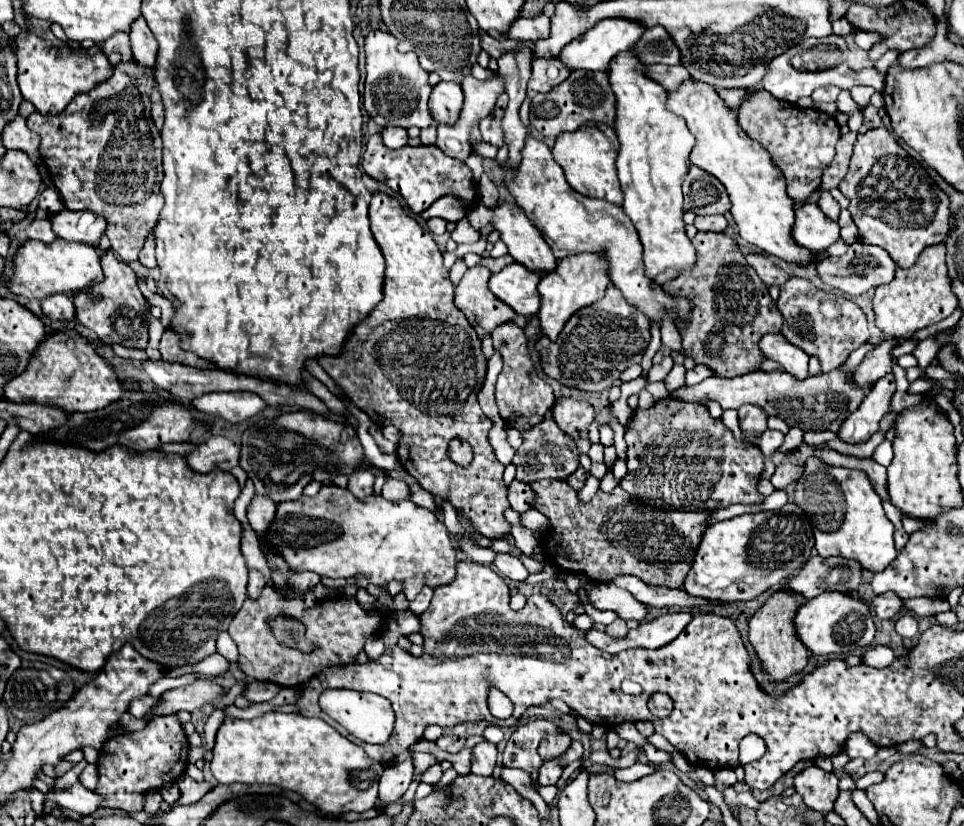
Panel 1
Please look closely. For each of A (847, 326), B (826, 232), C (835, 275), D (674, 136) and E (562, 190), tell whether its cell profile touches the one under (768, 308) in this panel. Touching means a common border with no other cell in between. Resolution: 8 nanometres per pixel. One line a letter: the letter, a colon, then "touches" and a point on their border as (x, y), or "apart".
A: touches (780, 313)
B: apart
C: apart
D: touches (696, 258)
E: touches (679, 297)

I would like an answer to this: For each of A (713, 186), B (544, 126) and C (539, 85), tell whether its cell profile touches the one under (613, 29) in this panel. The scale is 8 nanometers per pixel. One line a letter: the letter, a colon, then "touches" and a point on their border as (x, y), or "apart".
A: apart
B: touches (589, 70)
C: touches (563, 64)

